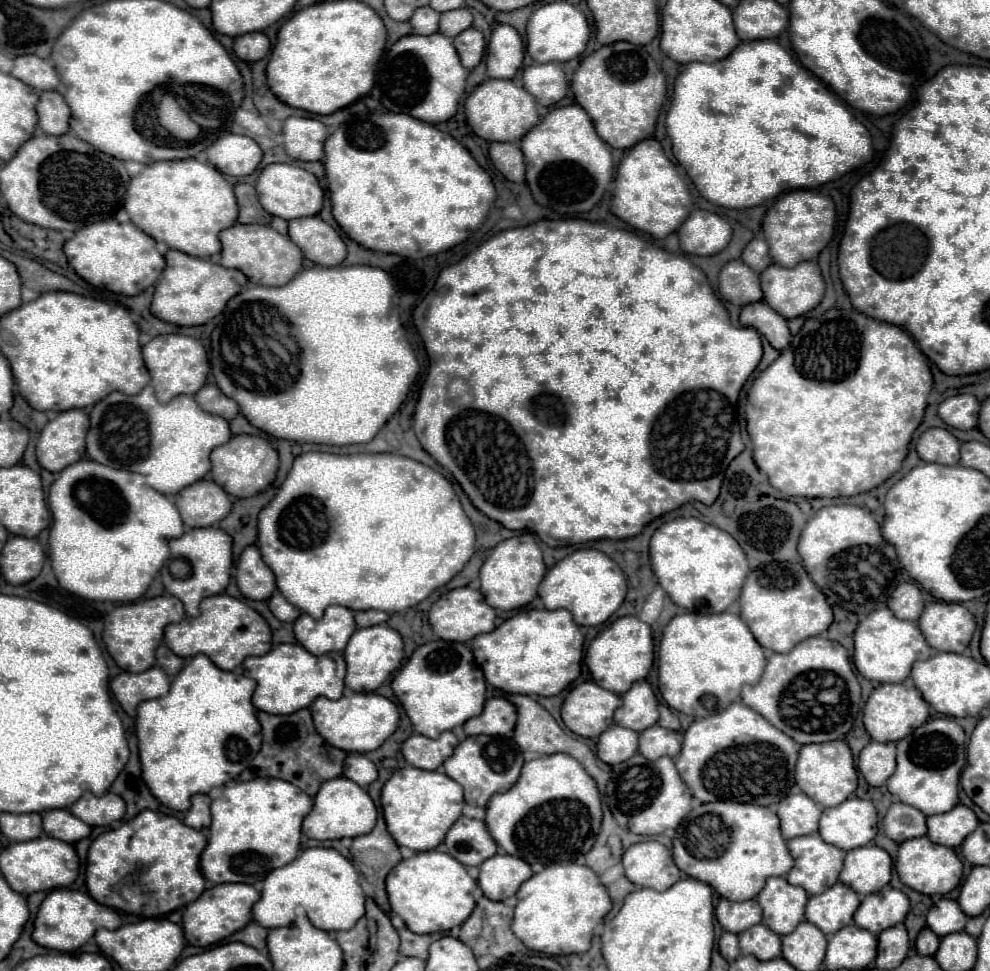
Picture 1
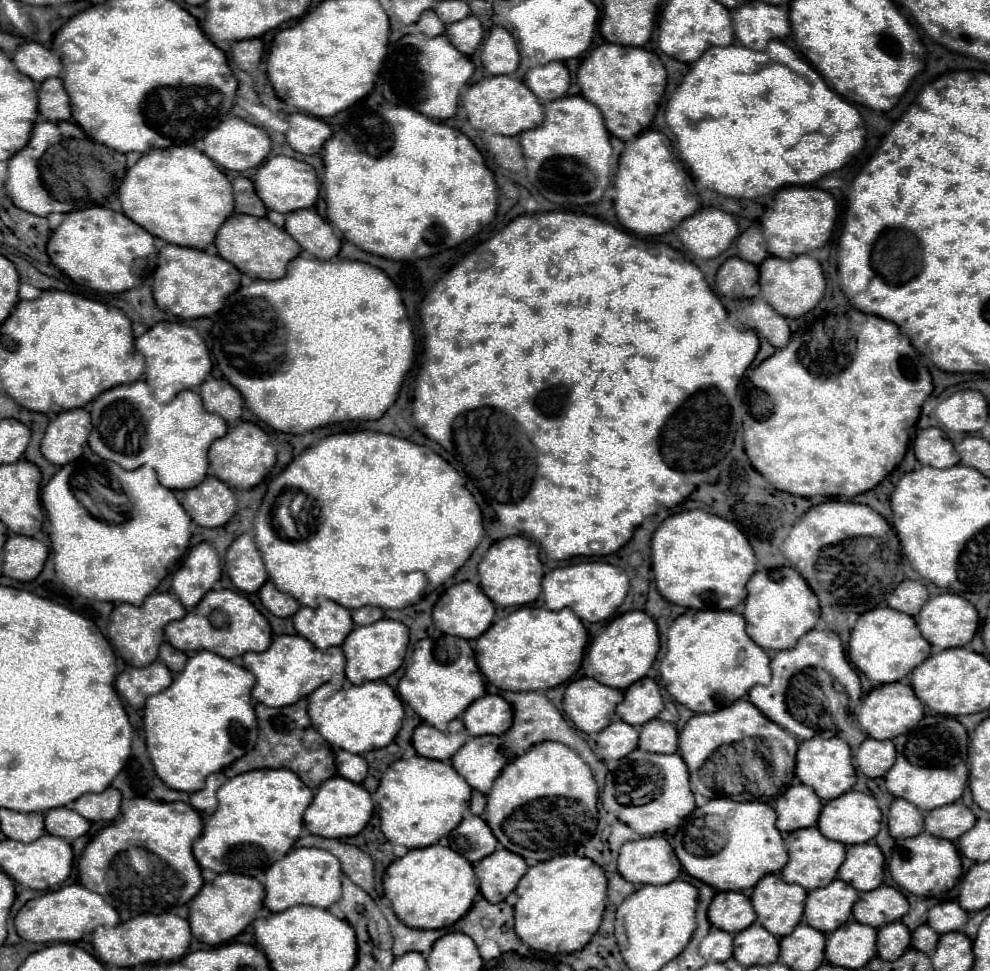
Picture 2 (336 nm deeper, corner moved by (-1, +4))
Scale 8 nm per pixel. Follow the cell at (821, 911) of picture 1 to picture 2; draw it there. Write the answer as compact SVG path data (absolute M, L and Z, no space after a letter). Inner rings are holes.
M833 879L827 887L807 893L805 921L823 933L829 933L835 927L847 923L857 899L859 891L853 889L853 885L845 885L841 879Z

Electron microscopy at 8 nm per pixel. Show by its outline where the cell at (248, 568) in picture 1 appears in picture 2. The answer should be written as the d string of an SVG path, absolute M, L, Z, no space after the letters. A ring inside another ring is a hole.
M251 535L237 537L227 551L227 573L237 589L247 593L257 591L267 579L263 553Z

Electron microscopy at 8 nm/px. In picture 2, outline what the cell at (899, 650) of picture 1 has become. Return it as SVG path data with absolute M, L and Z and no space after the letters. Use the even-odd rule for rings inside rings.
M879 607L859 617L849 641L849 659L873 681L887 683L909 675L925 657L931 655L929 641L921 635L917 619L891 607Z

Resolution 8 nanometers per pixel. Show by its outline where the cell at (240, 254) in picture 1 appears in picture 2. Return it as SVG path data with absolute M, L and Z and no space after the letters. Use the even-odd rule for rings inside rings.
M231 215L217 239L215 245L219 255L233 263L241 273L247 273L255 279L283 279L287 275L287 263L301 253L301 245L293 241L281 227L273 225L267 217L253 217L253 215Z

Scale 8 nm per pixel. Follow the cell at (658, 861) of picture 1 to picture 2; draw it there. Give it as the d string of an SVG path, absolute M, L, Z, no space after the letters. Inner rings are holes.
M661 835L623 843L619 851L619 873L631 883L665 885L679 877L681 863Z

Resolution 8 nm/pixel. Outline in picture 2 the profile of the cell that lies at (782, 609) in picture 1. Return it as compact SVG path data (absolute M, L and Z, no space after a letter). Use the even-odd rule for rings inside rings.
M793 567L755 571L747 585L745 619L749 637L763 649L793 649L797 639L815 627L821 607L819 597L809 589L807 581Z

